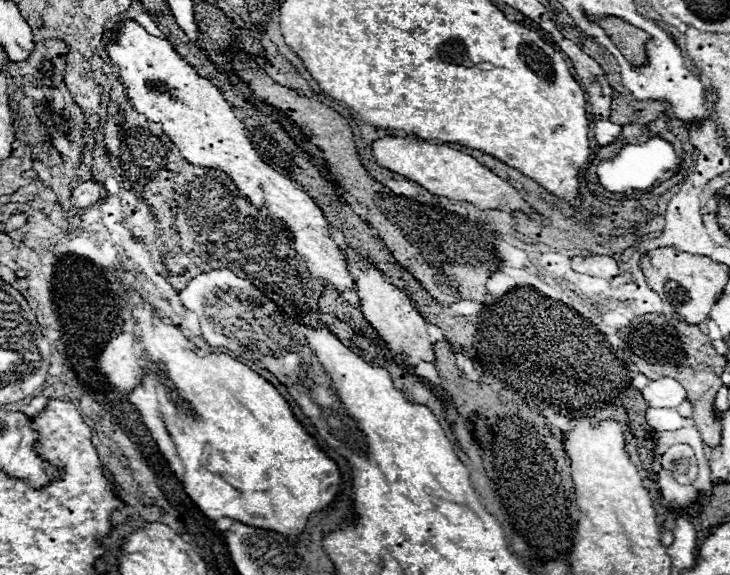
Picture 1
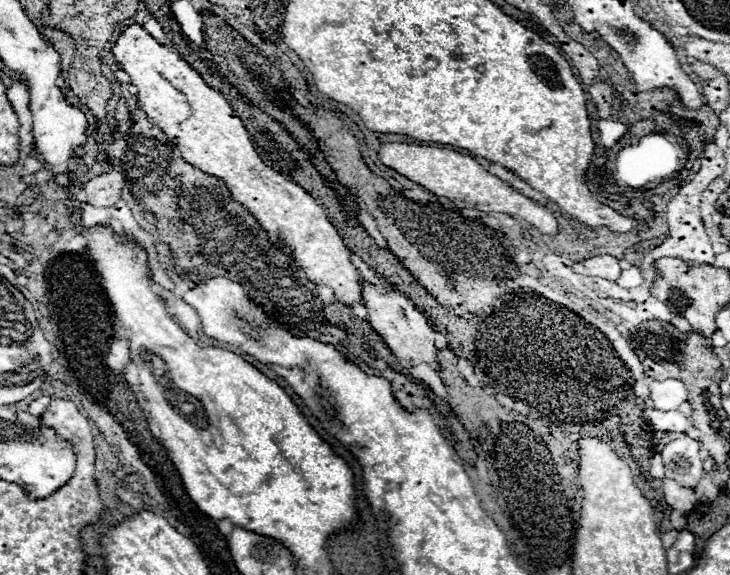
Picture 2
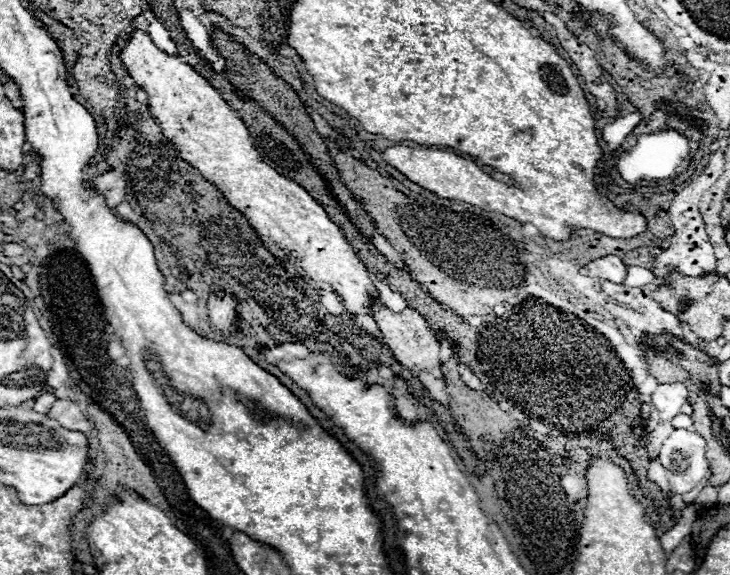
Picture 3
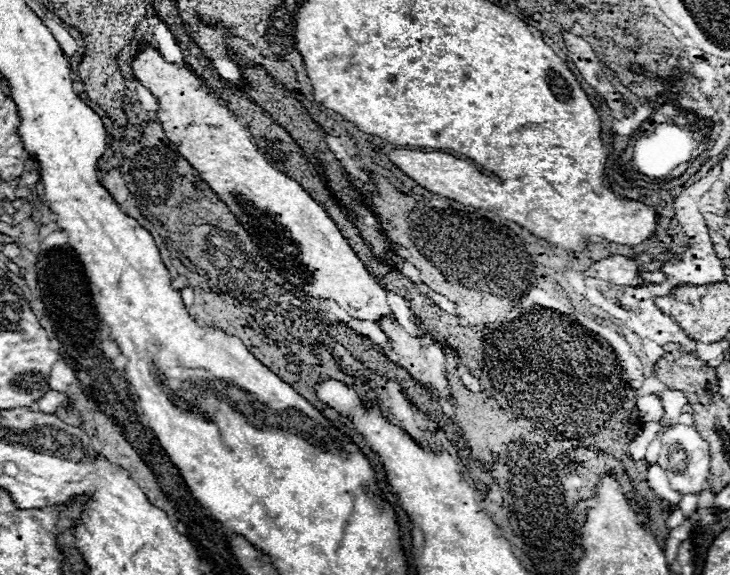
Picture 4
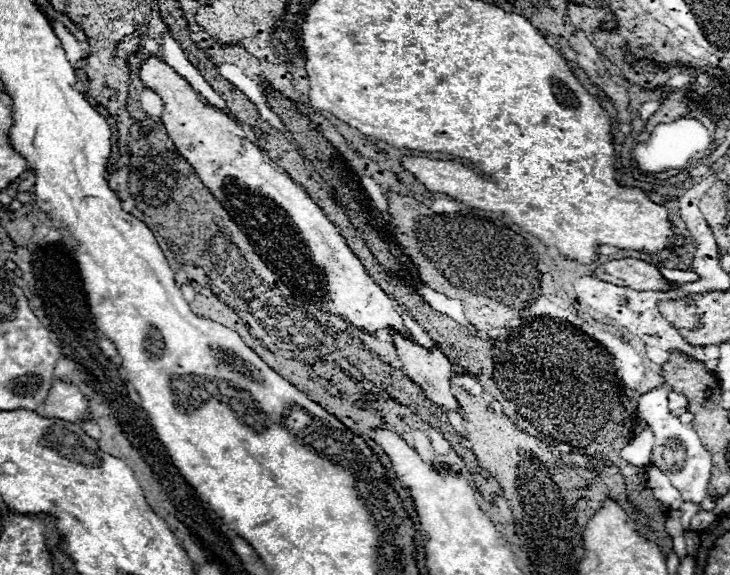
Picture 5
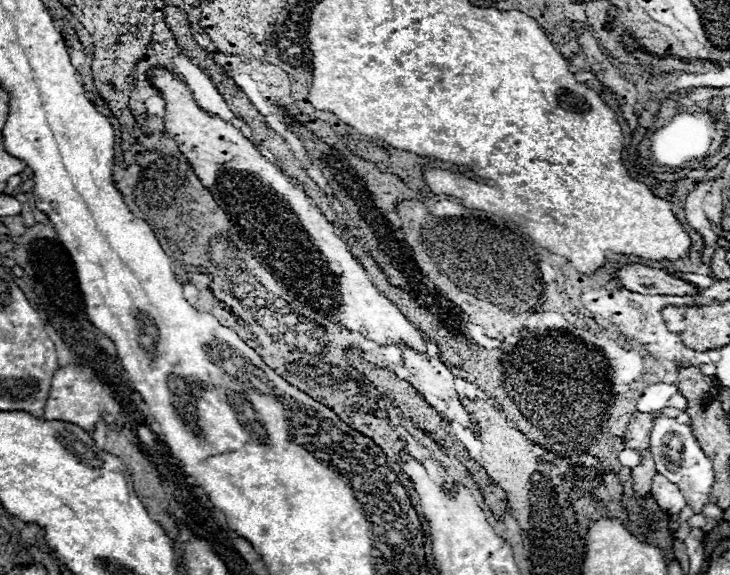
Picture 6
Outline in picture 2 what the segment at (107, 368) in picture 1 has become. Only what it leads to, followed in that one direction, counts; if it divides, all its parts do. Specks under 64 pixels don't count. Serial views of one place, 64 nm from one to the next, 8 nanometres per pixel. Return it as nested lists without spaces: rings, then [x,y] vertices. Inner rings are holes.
[[[118,340],[110,346],[110,354],[106,356],[106,364],[116,372],[120,374],[126,364],[130,362],[130,350],[128,350],[128,342],[126,340]]]

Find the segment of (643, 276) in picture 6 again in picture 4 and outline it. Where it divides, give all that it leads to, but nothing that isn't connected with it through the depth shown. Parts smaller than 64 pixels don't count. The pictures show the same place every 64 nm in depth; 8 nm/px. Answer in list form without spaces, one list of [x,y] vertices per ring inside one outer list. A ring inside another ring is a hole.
[[[608,256],[600,262],[596,262],[592,268],[588,268],[584,274],[598,278],[598,280],[608,280],[618,286],[642,286],[644,280],[640,278],[640,264],[632,258],[626,256]]]

